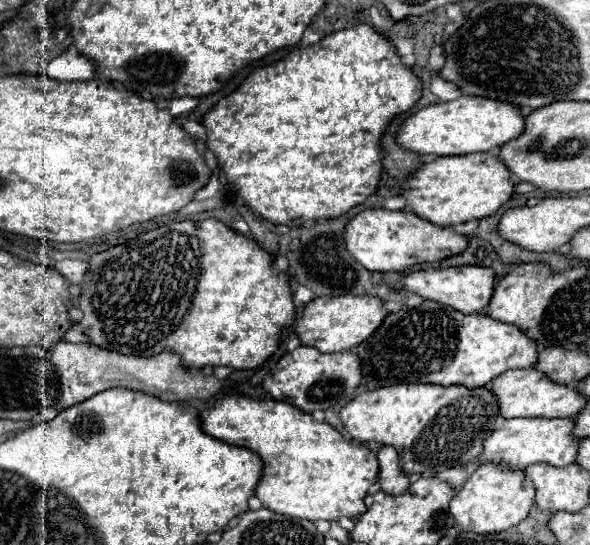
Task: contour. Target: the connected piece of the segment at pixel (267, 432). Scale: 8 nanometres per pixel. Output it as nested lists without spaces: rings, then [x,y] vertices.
[[[219,394],[215,402],[199,414],[201,430],[217,440],[227,444],[245,446],[263,462],[263,474],[255,488],[255,496],[263,502],[265,508],[293,516],[293,518],[307,518],[307,520],[339,520],[341,516],[357,518],[365,512],[363,498],[367,490],[377,482],[377,456],[361,444],[345,440],[335,428],[325,422],[313,420],[311,414],[301,412],[289,402],[273,400],[273,398],[251,398],[243,394]]]

